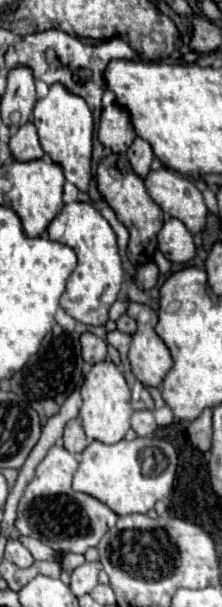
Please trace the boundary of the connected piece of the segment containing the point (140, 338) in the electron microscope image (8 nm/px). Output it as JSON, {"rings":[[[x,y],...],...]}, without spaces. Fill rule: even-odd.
{"rings":[[[130,303],[128,315],[138,323],[138,331],[132,335],[128,351],[132,373],[146,387],[160,387],[172,367],[172,357],[164,341],[154,331],[158,315],[152,307],[140,303]]]}

